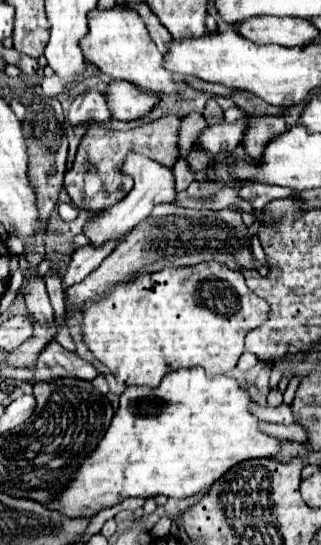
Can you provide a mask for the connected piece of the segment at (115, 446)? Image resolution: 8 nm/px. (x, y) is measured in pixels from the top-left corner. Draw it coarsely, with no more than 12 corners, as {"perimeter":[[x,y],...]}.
{"perimeter":[[176,370],[128,386],[96,450],[48,504],[188,498],[270,458],[252,396]]}

